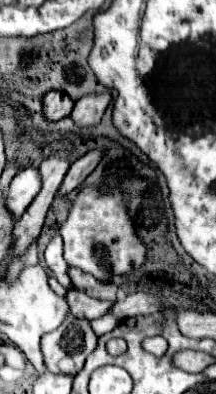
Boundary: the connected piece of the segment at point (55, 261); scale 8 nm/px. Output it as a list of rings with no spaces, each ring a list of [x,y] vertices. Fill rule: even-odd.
[[[55,234],[51,240],[49,240],[49,244],[47,244],[47,248],[45,248],[45,262],[47,262],[47,266],[49,266],[49,270],[51,270],[51,274],[59,280],[59,284],[61,286],[65,286],[65,288],[73,288],[73,284],[71,284],[71,280],[69,280],[69,276],[67,276],[67,262],[65,262],[65,258],[63,258],[63,242],[61,242],[61,236],[59,234]]]

